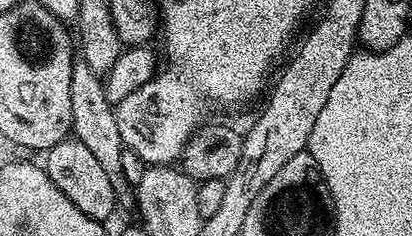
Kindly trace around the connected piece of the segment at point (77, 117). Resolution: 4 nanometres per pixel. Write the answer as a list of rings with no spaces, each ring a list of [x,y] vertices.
[[[81,60],[76,61],[73,76],[69,80],[69,105],[73,108],[71,134],[77,140],[81,140],[85,148],[89,148],[89,153],[101,163],[101,168],[109,175],[116,203],[120,207],[134,207],[134,189],[129,184],[129,180],[125,180],[125,172],[121,172],[121,152],[125,147],[121,140],[121,128],[117,128],[115,106],[105,96],[102,79],[91,71],[89,64]]]

